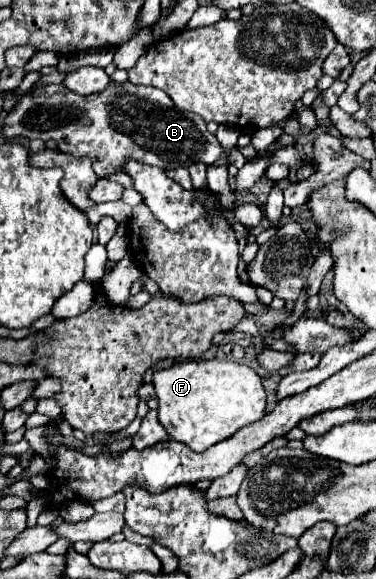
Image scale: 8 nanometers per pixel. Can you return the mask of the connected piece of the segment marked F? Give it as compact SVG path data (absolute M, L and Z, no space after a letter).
M222 352L213 359L176 361L172 367L156 371L152 383L160 401L160 423L172 439L186 443L192 451L206 451L266 415L268 397L260 375L248 365L229 361Z

